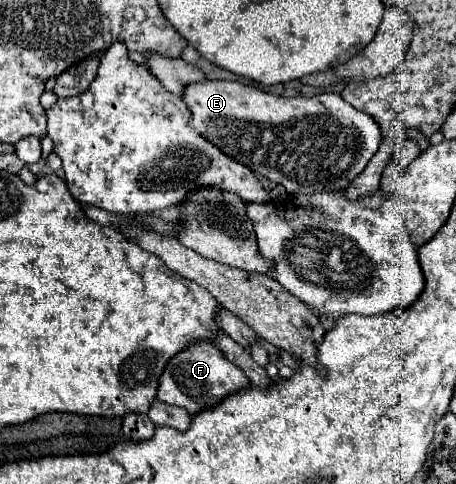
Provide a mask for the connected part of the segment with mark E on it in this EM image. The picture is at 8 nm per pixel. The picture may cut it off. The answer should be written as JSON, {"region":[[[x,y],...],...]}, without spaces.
{"region":[[[198,81],[190,83],[182,91],[186,107],[190,107],[188,125],[196,133],[204,135],[224,155],[246,165],[254,173],[268,177],[274,183],[286,187],[288,193],[312,193],[346,189],[354,177],[358,177],[380,145],[380,127],[364,111],[358,111],[346,103],[338,93],[320,93],[314,97],[278,97],[252,85],[238,81]]]}

